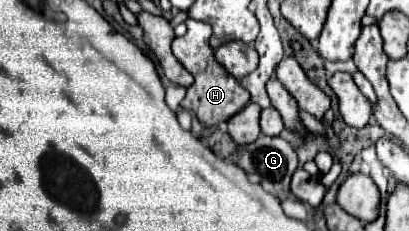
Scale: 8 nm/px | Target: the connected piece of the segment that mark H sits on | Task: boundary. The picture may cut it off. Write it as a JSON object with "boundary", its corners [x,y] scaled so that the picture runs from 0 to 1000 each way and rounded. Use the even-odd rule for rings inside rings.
{"boundary":[[[457,78],[452,87],[457,147],[423,173],[423,234],[428,251],[472,320],[477,355],[457,381],[457,416],[447,424],[443,459],[457,476],[472,476],[496,545],[531,545],[565,502],[575,502],[584,476],[594,476],[609,450],[609,407],[594,390],[584,346],[575,346],[545,286],[535,286],[521,251],[521,208],[511,199],[516,113],[501,95],[482,95]]]}

